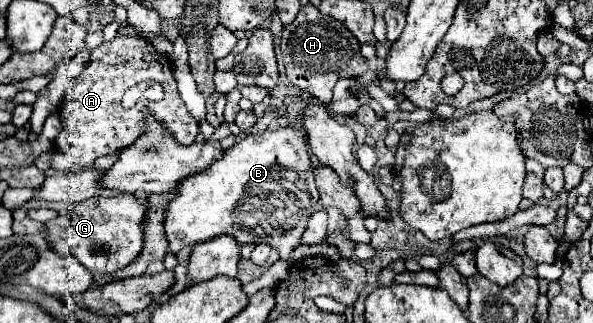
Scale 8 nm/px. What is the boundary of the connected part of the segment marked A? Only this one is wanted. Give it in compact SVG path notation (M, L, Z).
M114 38L112 42L100 44L92 50L80 76L72 80L72 90L62 100L62 132L58 134L56 148L60 152L68 152L80 166L88 168L96 158L114 156L122 148L134 144L144 130L144 120L140 108L122 108L122 96L138 80L156 80L164 86L164 98L154 102L150 108L168 112L168 126L180 144L194 144L198 136L198 122L188 114L184 102L180 100L168 58L156 52L156 48L144 38Z

